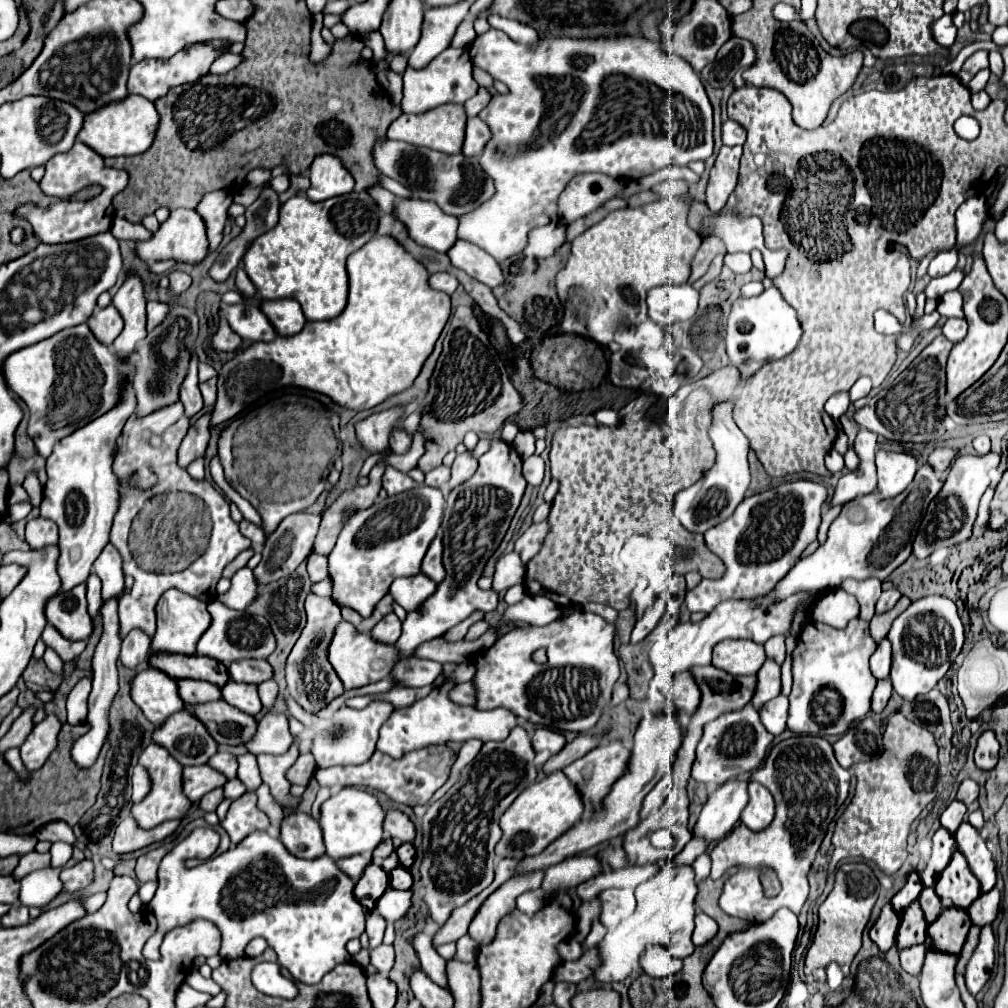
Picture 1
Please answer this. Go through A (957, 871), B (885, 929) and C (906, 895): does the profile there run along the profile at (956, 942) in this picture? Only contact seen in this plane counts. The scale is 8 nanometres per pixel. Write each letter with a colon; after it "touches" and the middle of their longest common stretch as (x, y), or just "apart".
A: touches (956, 907)
B: apart
C: apart

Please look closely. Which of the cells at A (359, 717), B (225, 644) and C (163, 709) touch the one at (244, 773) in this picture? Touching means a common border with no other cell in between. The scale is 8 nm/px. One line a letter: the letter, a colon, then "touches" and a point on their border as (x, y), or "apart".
A: apart
B: apart
C: apart

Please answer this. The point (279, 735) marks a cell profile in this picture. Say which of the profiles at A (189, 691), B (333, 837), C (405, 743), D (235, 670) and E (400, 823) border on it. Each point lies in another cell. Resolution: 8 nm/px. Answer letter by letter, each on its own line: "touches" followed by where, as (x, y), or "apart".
A: apart
B: apart
C: apart
D: apart
E: apart

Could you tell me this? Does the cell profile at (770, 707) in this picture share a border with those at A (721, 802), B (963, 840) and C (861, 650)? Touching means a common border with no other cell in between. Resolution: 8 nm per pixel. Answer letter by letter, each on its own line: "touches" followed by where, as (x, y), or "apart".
A: apart
B: apart
C: touches (787, 713)

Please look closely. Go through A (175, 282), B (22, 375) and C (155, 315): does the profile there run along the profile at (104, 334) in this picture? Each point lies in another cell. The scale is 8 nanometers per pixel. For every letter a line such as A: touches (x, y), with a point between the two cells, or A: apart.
A: apart
B: touches (96, 337)
C: apart

